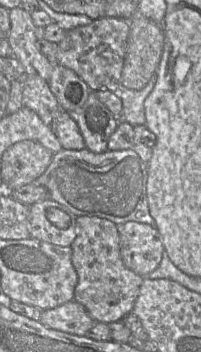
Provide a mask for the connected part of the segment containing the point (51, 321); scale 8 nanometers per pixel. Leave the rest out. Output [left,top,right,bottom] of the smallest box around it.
[40,300,96,336]

